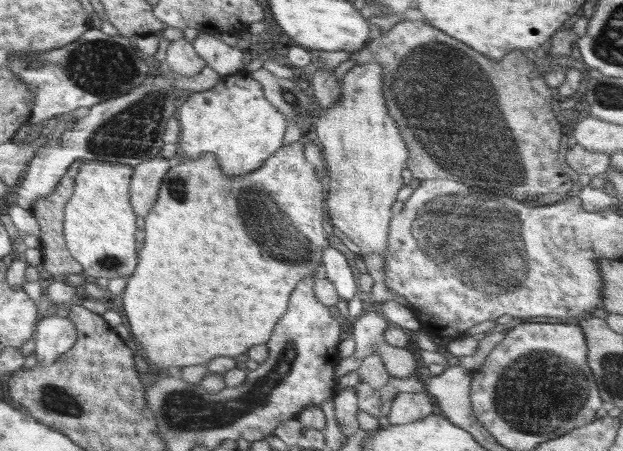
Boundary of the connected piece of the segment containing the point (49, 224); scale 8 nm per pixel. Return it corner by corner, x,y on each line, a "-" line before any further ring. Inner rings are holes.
76,161
69,166
66,175
59,181
58,188
54,193
47,198
41,198
35,209
31,210
32,216
37,218
39,229
41,229
41,236
38,238
41,241
40,250
42,251
43,268
51,274
51,276
63,276
63,274
83,274
82,263
78,261
69,251
66,246
65,238
65,209
67,202
74,195
74,182
79,170
83,166
82,161

